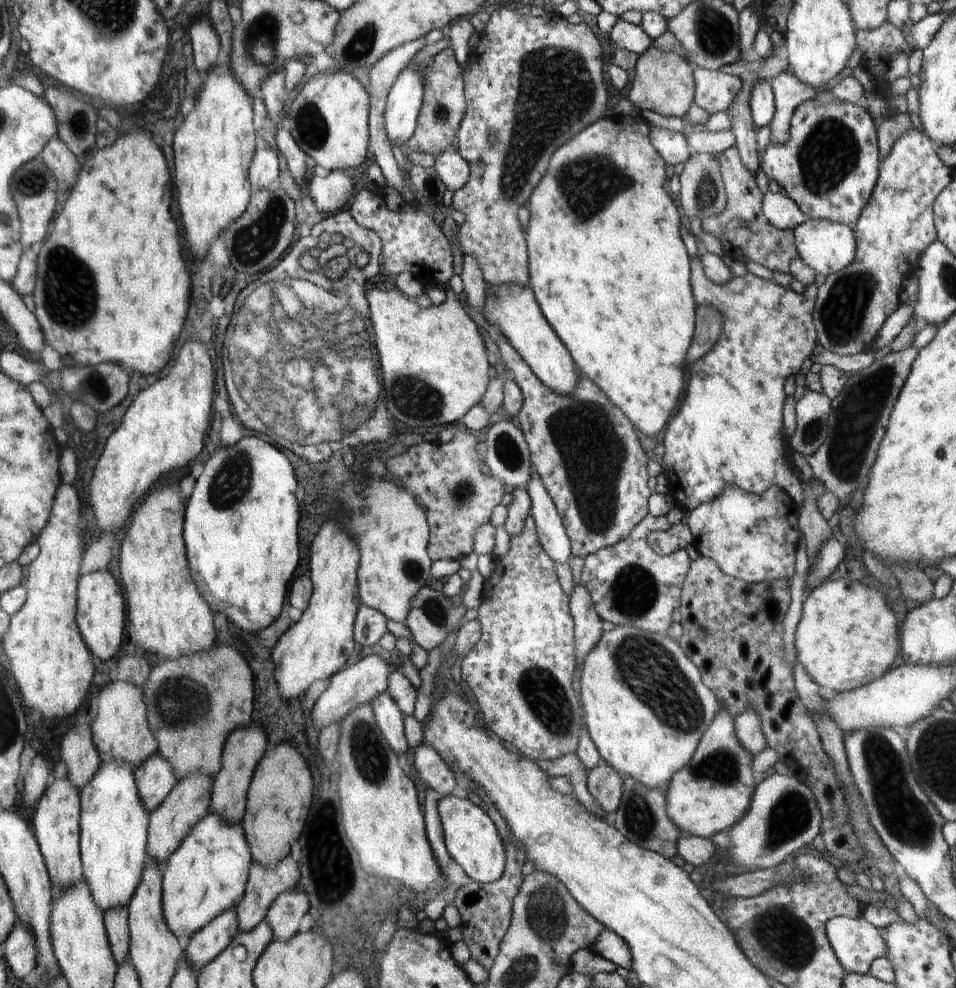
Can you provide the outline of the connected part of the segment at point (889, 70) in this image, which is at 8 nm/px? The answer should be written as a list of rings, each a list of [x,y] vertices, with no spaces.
[[[884,22],[882,26],[874,30],[857,30],[856,47],[862,52],[862,62],[870,72],[870,78],[874,82],[874,90],[865,94],[864,105],[872,119],[888,117],[889,103],[892,99],[890,86],[901,77],[909,76],[909,58],[915,50],[912,36],[906,32],[894,28],[890,22]]]

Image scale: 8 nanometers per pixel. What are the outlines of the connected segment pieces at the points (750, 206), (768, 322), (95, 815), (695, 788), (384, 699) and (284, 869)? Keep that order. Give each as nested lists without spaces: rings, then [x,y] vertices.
[[[733,145],[718,154],[720,173],[726,194],[726,206],[718,216],[702,220],[702,229],[713,234],[722,245],[724,257],[739,263],[756,262],[771,272],[789,274],[789,265],[799,258],[792,230],[780,230],[768,222],[763,214],[763,194],[756,184],[756,176],[742,164],[742,158]]]
[[[689,257],[694,302],[697,306],[708,304],[718,308],[724,326],[714,348],[696,360],[696,364],[690,364],[686,396],[663,432],[665,452],[660,463],[668,479],[668,494],[689,513],[700,504],[720,496],[726,486],[738,486],[744,492],[762,494],[774,484],[802,506],[804,493],[792,458],[795,451],[791,438],[782,433],[783,408],[787,399],[784,386],[788,376],[799,374],[804,360],[812,356],[816,348],[817,334],[812,312],[817,286],[813,283],[806,287],[804,294],[798,294],[751,273],[718,285],[706,278],[700,257]]]
[[[127,763],[103,764],[90,783],[80,790],[79,797],[82,798],[79,848],[91,896],[102,912],[128,907],[147,864],[150,824],[150,812],[143,806],[135,786],[134,769]]]
[[[722,708],[700,738],[690,762],[668,782],[668,790],[664,795],[666,811],[685,836],[708,839],[708,836],[737,825],[750,810],[756,788],[752,771],[753,757],[740,744],[734,724],[730,712]]]
[[[385,691],[378,696],[376,701],[370,703],[373,706],[379,729],[382,730],[383,736],[388,736],[387,744],[392,744],[392,751],[398,756],[406,754],[409,745],[404,738],[405,731],[403,728],[403,715],[392,701],[392,698]]]
[[[290,856],[274,869],[261,868],[253,863],[247,880],[246,896],[236,908],[240,931],[250,932],[263,923],[274,900],[286,891],[296,890],[300,878],[300,864]]]

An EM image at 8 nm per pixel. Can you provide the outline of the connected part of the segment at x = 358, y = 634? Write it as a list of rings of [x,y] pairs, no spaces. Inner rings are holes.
[[[362,605],[355,625],[355,640],[362,646],[378,644],[389,633],[387,624],[387,617],[382,612]]]

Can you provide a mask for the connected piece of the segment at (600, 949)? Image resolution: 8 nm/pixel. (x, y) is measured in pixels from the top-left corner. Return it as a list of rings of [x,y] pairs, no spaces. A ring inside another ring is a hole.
[[[609,929],[602,930],[602,934],[596,938],[592,949],[616,967],[623,967],[631,971],[632,956],[630,954],[632,952],[628,948],[628,942],[616,932]]]

